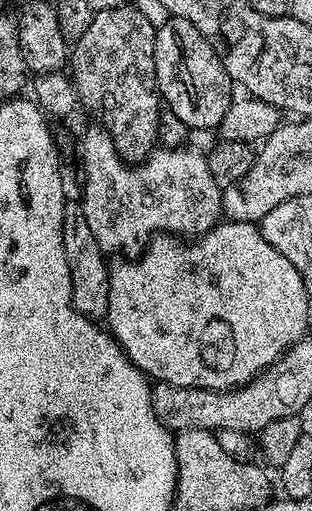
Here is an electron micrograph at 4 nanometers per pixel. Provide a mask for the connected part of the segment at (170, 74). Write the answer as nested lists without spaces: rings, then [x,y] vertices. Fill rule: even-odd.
[[[170,16],[165,25],[156,26],[154,45],[155,75],[160,100],[174,112],[189,131],[216,130],[227,107],[235,100],[235,84],[211,44],[187,21]]]

